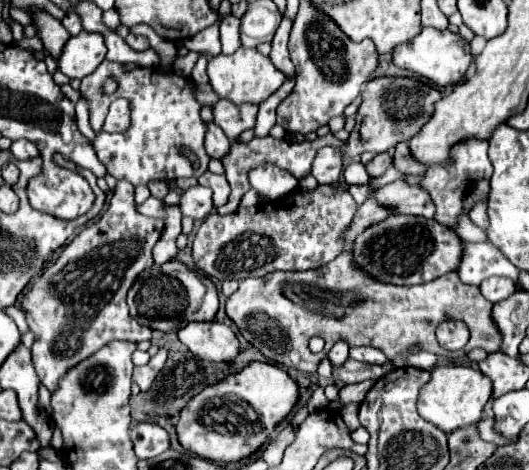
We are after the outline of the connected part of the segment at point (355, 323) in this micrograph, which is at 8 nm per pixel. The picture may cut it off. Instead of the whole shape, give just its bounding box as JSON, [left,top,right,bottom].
[226,248,500,372]

